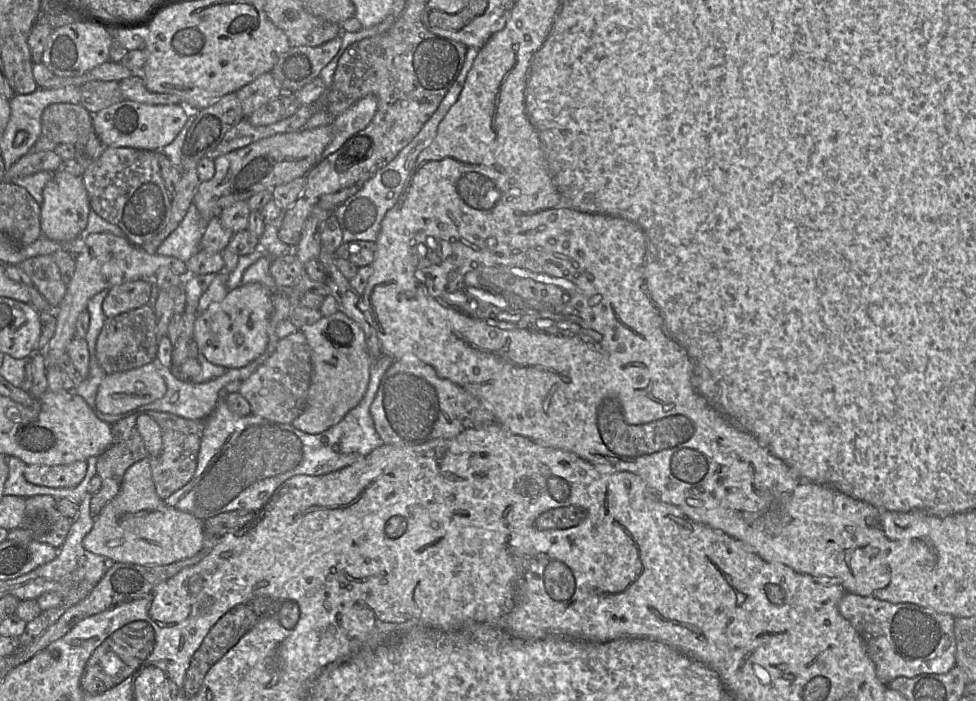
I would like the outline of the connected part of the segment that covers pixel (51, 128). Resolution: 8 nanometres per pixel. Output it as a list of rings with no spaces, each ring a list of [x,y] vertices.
[[[54,103],[41,114],[41,133],[28,153],[54,151],[59,144],[72,144],[93,131],[92,115],[79,104]]]

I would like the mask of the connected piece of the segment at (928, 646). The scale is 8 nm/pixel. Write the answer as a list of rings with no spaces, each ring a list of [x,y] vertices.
[[[846,592],[838,603],[840,614],[848,620],[865,644],[878,680],[888,684],[897,677],[913,678],[921,674],[945,674],[956,665],[955,617],[912,603],[892,603],[874,597]]]

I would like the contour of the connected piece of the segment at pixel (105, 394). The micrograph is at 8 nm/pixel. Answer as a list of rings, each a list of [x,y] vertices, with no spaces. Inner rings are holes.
[[[152,361],[126,372],[107,374],[95,402],[100,412],[117,415],[159,400],[166,392],[165,380]]]

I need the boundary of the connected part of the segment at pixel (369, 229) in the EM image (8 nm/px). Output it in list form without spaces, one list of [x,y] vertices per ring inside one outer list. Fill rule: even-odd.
[[[468,48],[462,70],[456,81],[445,95],[438,109],[424,124],[415,138],[405,146],[391,162],[378,170],[357,193],[334,210],[334,215],[342,229],[344,243],[352,241],[376,242],[385,214],[397,203],[405,182],[413,170],[419,155],[436,138],[440,122],[458,100],[479,50],[480,49],[477,48]]]

